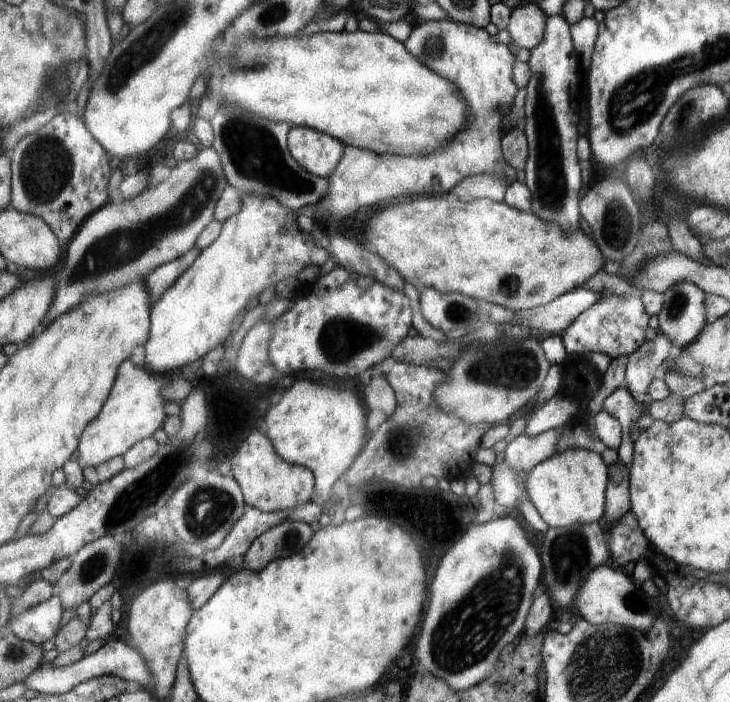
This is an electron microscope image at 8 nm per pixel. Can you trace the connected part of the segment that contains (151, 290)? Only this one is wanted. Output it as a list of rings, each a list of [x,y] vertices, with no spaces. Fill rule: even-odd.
[[[194,247],[192,250],[186,252],[185,255],[182,255],[180,259],[158,267],[144,280],[144,286],[148,289],[151,313],[154,305],[157,304],[162,295],[178,280],[178,277],[184,274],[186,269],[194,263],[198,254],[200,254],[200,248]]]

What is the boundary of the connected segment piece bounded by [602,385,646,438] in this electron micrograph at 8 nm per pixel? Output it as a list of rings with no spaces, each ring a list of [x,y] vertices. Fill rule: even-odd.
[[[625,385],[617,388],[604,400],[603,412],[614,416],[622,429],[621,438],[633,436],[638,420],[646,414],[642,402]]]

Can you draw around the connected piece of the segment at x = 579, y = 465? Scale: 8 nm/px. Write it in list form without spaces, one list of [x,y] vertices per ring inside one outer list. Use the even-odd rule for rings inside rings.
[[[581,449],[566,450],[532,468],[526,476],[526,492],[549,528],[594,524],[604,519],[609,480],[609,468],[601,454]]]

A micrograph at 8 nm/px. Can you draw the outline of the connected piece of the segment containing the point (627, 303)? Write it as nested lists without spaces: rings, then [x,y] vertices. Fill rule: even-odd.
[[[602,296],[564,330],[562,344],[568,357],[582,357],[586,352],[606,354],[612,359],[624,354],[630,357],[644,345],[648,322],[649,316],[640,297]]]

